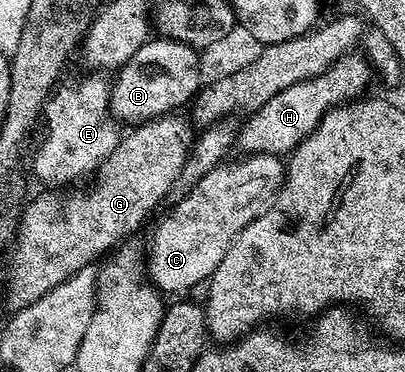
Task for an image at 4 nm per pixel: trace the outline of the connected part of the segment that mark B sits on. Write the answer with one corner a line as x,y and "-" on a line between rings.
155,36
137,52
117,72
119,79
111,85
111,112
120,123
138,124
162,118
165,114
176,113
192,101
201,89
199,77
198,49
176,39

